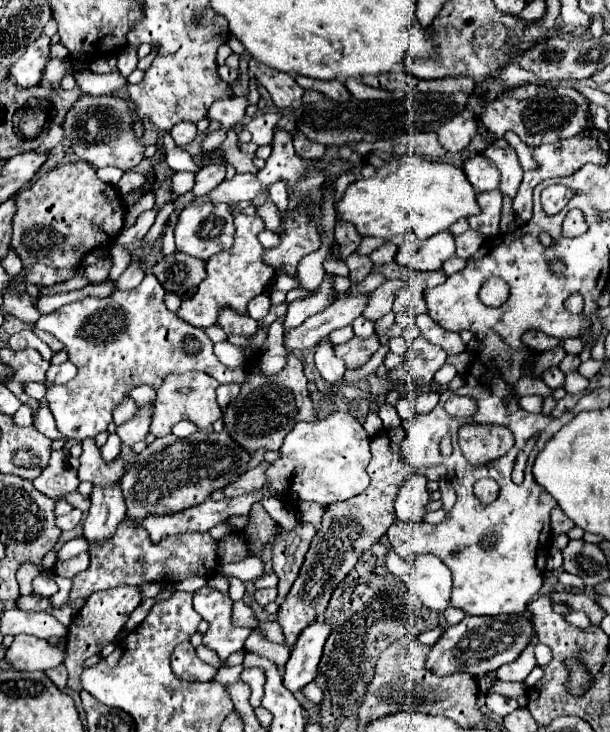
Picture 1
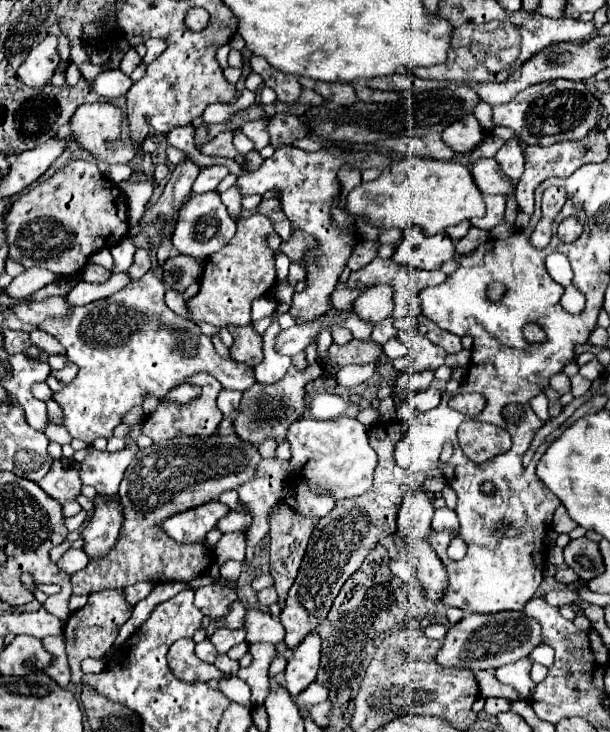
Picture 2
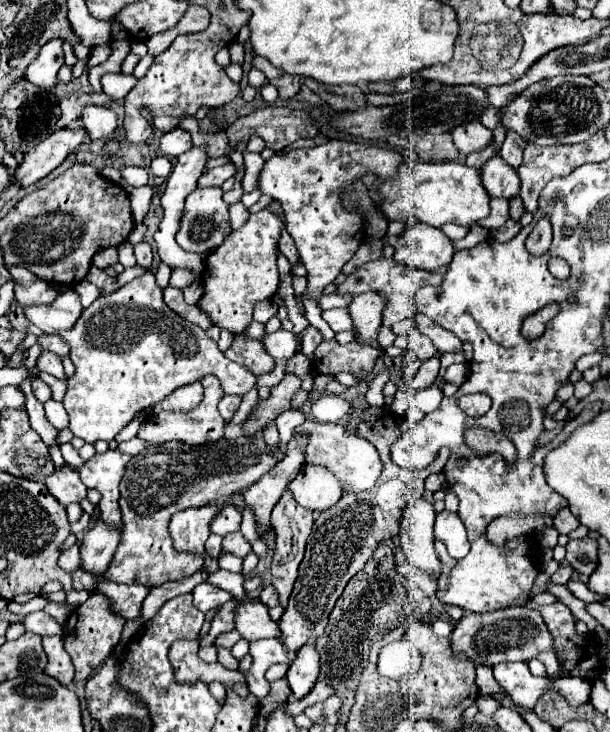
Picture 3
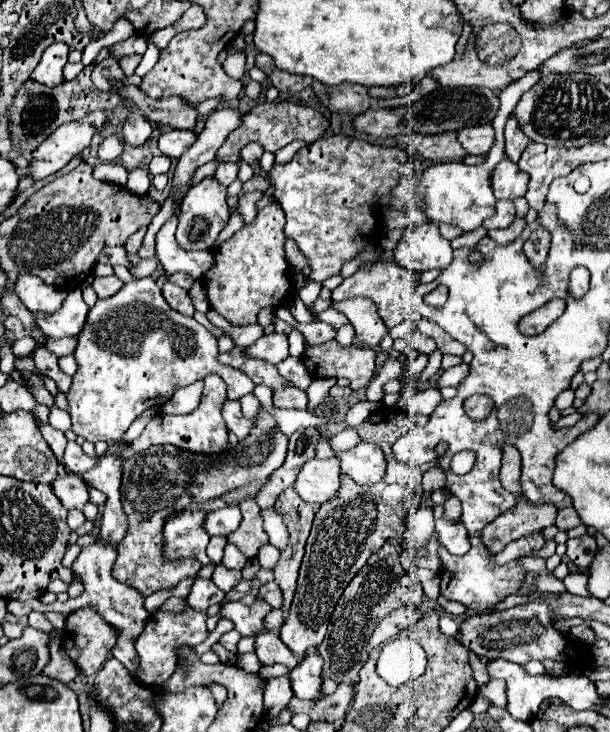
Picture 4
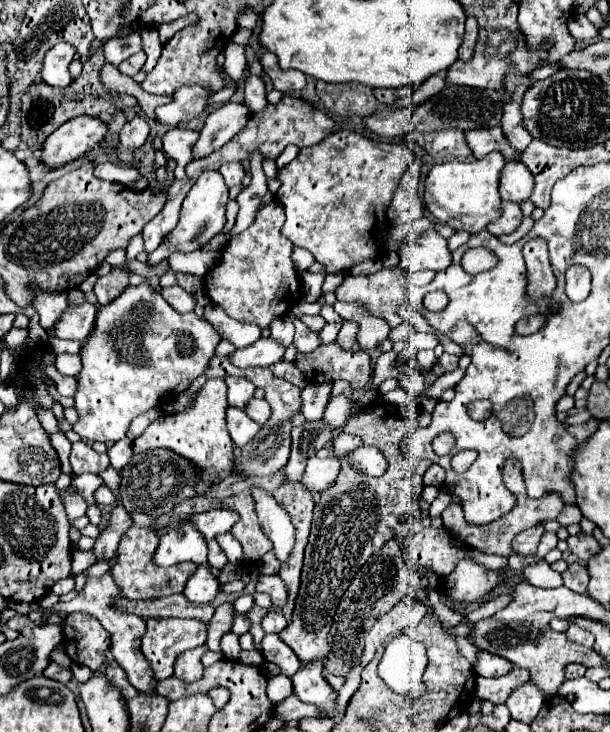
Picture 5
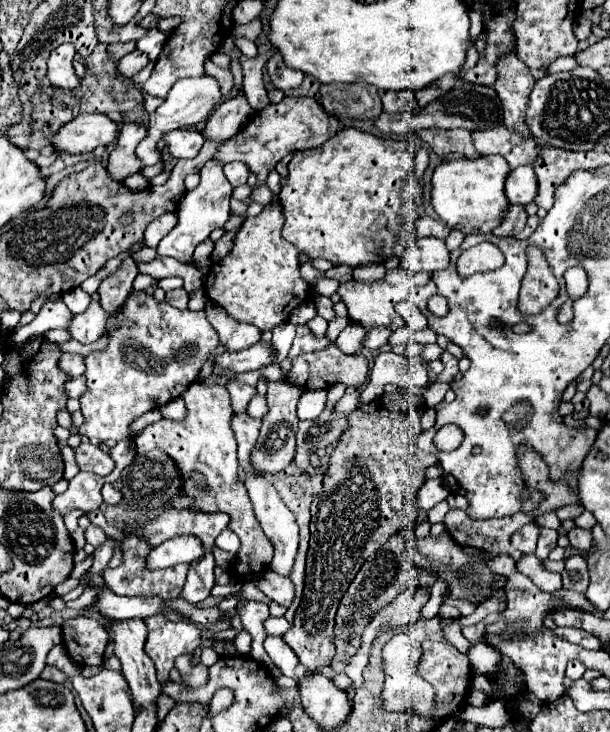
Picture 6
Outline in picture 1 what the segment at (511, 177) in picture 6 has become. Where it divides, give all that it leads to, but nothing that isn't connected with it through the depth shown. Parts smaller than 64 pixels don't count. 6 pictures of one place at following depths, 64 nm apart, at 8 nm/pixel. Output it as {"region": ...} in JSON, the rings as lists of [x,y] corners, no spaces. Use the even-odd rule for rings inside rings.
{"region":[[[476,154],[476,156],[468,158],[468,160],[464,160],[462,172],[466,174],[468,182],[472,182],[472,186],[474,186],[476,192],[498,190],[500,172],[492,164],[492,160],[488,160],[484,154]]]}

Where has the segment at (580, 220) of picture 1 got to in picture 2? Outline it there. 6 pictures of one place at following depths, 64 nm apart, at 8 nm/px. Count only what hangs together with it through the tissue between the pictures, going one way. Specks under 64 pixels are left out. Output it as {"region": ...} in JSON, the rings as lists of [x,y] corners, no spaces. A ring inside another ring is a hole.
{"region":[[[570,216],[568,220],[564,220],[558,227],[557,235],[563,242],[569,243],[580,236],[582,232],[582,224],[578,222],[576,216]]]}

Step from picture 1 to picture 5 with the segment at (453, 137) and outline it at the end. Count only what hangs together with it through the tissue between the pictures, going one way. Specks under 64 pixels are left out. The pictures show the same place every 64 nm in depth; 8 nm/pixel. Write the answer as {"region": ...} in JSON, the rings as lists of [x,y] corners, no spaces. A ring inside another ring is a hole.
{"region":[[[500,126],[494,128],[476,128],[476,130],[466,130],[466,140],[468,140],[468,148],[472,150],[472,154],[476,158],[484,158],[486,154],[490,154],[492,150],[500,150],[506,160],[520,160],[520,154],[516,154],[508,140],[502,134]]]}

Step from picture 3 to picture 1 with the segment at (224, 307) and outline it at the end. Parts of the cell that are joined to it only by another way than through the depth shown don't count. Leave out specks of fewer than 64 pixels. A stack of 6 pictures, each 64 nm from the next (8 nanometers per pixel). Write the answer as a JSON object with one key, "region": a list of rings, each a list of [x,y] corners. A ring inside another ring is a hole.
{"region":[[[236,214],[234,218],[236,224],[236,242],[230,250],[220,252],[216,256],[212,256],[206,262],[206,280],[200,284],[200,292],[196,292],[190,300],[184,300],[180,304],[180,308],[176,310],[176,316],[182,318],[184,322],[196,326],[196,328],[208,328],[212,324],[216,324],[218,318],[218,308],[222,306],[232,306],[236,312],[246,314],[246,304],[262,294],[268,286],[268,282],[274,276],[274,270],[268,268],[262,262],[262,250],[264,246],[258,242],[258,232],[264,230],[264,222],[258,216],[246,216],[246,214]]]}

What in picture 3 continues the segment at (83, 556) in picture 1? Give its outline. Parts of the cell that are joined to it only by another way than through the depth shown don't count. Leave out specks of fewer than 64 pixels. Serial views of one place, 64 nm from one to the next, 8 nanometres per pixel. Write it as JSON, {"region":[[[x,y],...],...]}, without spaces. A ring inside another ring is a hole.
{"region":[[[72,546],[72,548],[68,548],[66,552],[62,552],[58,564],[60,568],[66,572],[78,570],[78,568],[80,568],[80,550],[78,550],[78,546]]]}

